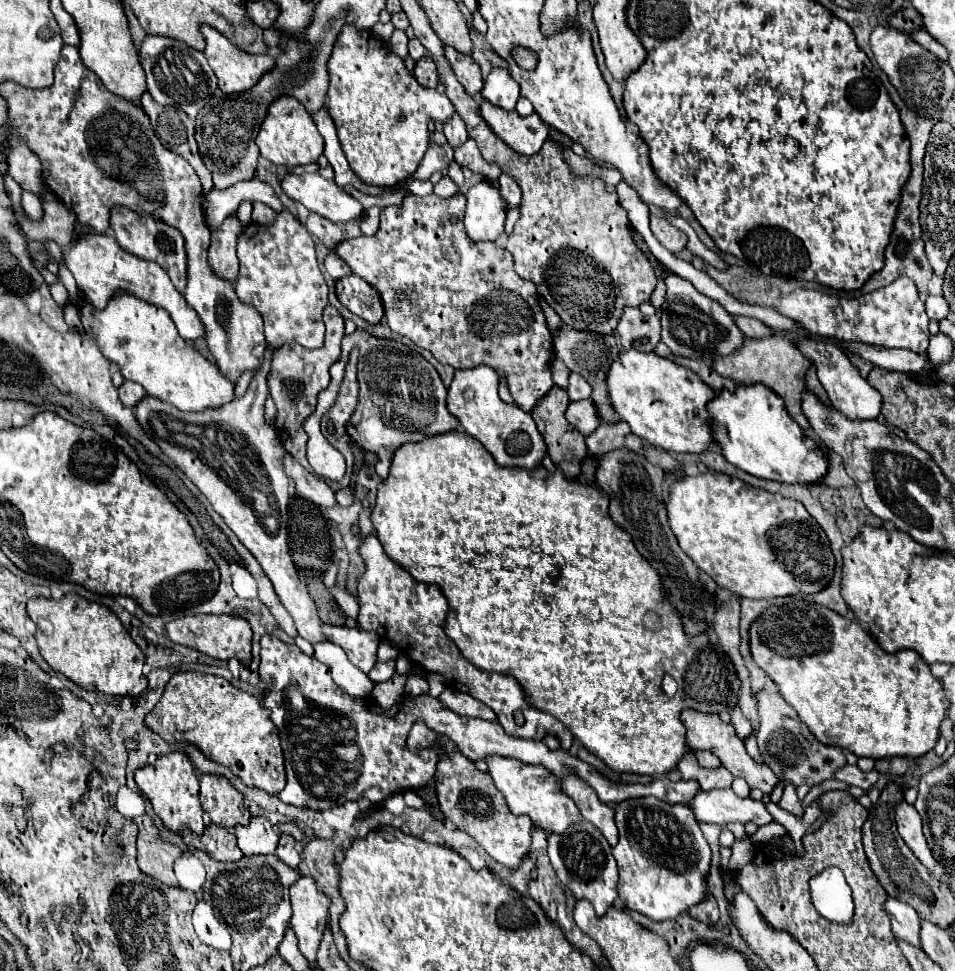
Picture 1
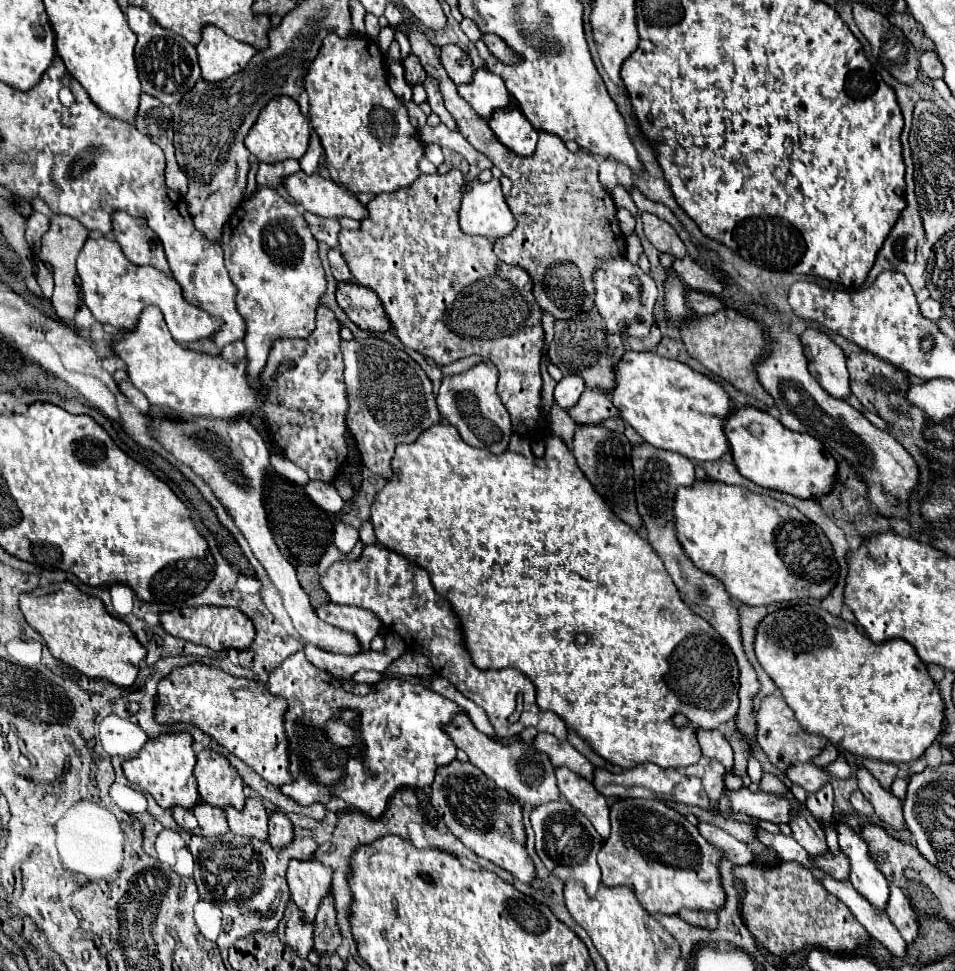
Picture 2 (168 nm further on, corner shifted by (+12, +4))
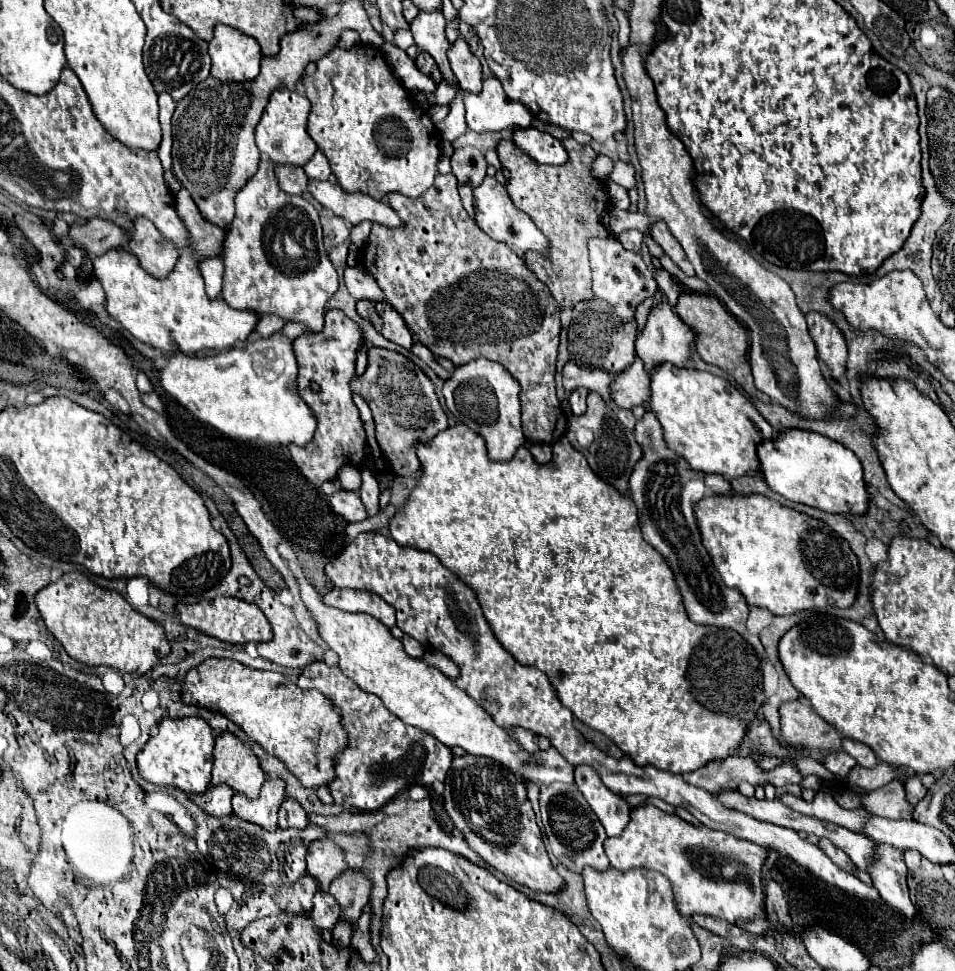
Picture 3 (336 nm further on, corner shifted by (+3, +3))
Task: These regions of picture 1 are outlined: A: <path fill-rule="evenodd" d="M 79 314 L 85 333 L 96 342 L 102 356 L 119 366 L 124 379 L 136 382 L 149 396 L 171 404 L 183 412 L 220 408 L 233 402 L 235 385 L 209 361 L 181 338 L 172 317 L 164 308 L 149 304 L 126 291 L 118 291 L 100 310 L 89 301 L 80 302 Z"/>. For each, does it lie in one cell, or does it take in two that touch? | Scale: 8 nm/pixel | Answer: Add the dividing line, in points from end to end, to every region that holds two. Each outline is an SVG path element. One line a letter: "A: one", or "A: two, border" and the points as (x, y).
A: one

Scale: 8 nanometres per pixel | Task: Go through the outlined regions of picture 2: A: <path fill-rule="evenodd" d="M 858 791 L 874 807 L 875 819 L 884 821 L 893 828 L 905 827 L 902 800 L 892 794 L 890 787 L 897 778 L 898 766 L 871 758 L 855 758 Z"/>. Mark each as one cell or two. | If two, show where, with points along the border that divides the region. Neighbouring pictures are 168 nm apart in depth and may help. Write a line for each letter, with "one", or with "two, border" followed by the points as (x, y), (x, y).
A: two, border (862, 759), (861, 763), (865, 768), (882, 787), (891, 793)

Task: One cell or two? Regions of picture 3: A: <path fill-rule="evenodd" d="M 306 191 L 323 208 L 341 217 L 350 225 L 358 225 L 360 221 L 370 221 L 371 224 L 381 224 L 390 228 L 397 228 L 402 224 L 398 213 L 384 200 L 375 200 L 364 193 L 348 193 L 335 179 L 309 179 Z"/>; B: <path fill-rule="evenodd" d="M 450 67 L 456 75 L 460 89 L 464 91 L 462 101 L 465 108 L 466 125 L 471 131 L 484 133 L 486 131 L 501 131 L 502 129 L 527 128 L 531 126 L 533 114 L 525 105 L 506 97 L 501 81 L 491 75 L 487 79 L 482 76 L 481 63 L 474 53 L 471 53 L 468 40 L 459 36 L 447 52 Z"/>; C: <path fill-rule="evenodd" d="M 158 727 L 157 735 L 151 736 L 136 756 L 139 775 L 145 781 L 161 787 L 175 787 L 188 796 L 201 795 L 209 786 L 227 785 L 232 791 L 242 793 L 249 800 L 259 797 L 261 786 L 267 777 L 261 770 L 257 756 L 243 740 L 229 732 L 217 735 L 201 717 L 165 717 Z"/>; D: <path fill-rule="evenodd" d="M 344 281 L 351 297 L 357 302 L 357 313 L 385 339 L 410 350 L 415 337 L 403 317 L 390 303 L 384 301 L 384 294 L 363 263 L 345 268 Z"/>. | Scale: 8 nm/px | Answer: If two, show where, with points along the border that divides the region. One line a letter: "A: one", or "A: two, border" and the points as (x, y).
A: one
B: two, border (484, 79), (481, 82), (480, 91), (475, 93), (464, 92)
C: two, border (217, 735), (214, 738), (211, 751), (210, 785)
D: two, border (356, 300), (360, 298), (370, 299), (374, 302), (383, 300)

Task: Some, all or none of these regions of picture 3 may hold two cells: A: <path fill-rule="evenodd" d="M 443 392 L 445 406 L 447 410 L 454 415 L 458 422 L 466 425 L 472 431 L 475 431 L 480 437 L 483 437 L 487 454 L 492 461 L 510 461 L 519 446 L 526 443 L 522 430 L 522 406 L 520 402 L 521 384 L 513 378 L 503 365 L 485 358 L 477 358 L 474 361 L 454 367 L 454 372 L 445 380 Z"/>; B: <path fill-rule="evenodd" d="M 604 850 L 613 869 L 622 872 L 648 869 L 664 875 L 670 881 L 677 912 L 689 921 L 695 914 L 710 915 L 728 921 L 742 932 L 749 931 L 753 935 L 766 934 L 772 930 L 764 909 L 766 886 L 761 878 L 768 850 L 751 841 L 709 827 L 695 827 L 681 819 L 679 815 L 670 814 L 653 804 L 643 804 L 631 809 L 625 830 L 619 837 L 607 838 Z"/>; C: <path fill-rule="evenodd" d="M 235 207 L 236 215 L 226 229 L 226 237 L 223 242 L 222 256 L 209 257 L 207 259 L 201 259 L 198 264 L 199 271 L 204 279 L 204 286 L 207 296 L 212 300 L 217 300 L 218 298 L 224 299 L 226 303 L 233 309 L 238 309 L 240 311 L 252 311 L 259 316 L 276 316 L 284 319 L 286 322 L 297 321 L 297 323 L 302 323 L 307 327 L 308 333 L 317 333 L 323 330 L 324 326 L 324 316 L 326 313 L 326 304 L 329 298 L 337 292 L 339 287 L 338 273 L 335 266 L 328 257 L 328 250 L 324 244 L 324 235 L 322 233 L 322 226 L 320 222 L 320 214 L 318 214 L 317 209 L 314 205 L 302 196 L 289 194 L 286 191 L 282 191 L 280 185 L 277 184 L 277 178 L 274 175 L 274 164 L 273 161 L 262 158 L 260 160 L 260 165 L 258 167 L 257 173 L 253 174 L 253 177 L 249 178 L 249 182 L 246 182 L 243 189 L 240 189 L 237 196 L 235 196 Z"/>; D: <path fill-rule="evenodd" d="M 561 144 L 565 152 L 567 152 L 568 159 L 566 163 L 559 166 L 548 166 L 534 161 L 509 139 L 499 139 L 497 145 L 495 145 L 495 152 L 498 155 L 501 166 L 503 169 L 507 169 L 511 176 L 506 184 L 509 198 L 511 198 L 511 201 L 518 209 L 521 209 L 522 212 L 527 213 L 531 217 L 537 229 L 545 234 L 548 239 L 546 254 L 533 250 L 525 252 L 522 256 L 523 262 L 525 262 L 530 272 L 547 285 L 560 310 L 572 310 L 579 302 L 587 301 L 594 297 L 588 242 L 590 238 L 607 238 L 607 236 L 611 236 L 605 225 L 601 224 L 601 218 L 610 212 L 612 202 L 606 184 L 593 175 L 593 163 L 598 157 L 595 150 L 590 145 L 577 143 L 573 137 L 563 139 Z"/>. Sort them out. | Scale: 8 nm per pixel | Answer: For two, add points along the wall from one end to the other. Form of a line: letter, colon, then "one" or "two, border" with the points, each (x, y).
A: one
B: one
C: two, border (222, 256), (223, 277), (222, 297)
D: one

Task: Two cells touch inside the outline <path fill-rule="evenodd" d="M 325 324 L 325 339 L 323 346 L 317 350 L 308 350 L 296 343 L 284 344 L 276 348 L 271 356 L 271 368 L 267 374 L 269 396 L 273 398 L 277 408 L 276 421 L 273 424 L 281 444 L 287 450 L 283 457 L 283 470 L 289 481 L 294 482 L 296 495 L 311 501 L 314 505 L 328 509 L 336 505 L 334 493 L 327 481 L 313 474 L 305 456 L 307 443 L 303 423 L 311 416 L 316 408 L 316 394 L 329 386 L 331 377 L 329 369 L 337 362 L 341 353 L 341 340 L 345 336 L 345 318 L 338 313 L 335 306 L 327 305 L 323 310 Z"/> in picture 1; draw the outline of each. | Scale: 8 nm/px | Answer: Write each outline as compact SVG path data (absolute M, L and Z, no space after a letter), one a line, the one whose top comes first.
M327 305L323 310L325 324L325 339L323 346L317 350L308 350L296 343L284 344L276 348L271 356L271 368L267 374L269 396L273 398L277 408L276 421L273 424L281 444L288 453L292 454L301 466L311 471L311 466L305 456L307 443L303 423L311 416L316 408L316 394L329 386L331 377L329 369L337 362L341 353L341 340L345 336L345 318L338 313L335 306Z
M285 452L283 457L283 470L289 481L294 482L296 495L311 501L314 505L328 509L336 505L334 493L327 481L301 466L292 454Z

